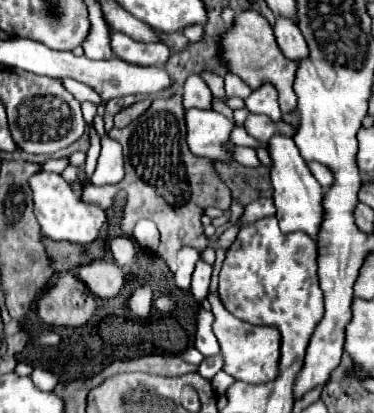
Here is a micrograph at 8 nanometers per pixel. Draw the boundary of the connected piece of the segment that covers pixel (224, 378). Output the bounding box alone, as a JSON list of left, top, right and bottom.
[211,370,235,396]

